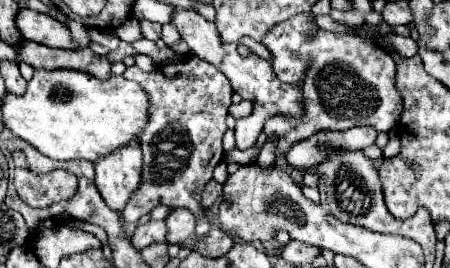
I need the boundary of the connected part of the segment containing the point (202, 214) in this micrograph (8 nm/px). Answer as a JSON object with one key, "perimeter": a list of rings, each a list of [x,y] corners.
{"perimeter":[[[190,55],[188,59],[160,67],[154,73],[144,73],[136,65],[124,71],[126,79],[140,83],[148,93],[148,123],[140,133],[144,155],[140,187],[134,191],[126,207],[118,213],[122,223],[136,223],[156,205],[186,207],[196,215],[196,233],[204,235],[210,229],[208,211],[202,207],[202,191],[212,179],[214,167],[224,157],[222,135],[226,133],[226,117],[232,97],[230,81],[210,63]]]}

